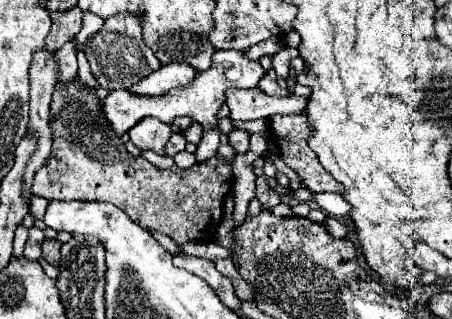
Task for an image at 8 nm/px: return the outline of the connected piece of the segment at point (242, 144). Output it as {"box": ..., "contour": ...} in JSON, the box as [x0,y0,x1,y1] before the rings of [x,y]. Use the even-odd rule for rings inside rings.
{"box":[229,130,249,154],"contour":[[[245,130],[229,132],[229,144],[235,148],[237,154],[245,154],[249,150],[249,132]]]}

